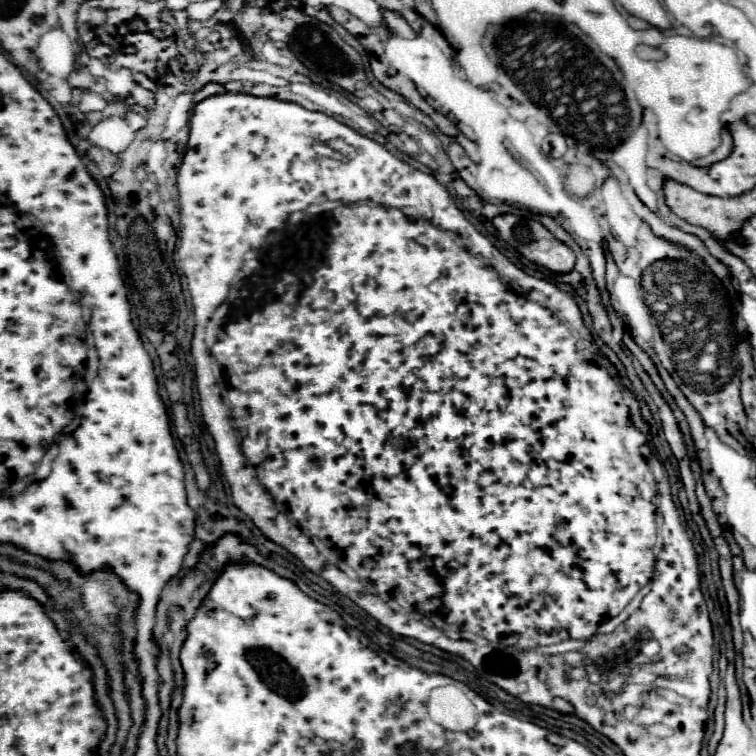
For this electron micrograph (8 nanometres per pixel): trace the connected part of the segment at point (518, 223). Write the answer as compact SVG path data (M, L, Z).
M498 215L494 217L494 227L498 229L498 235L508 243L512 245L518 253L522 253L526 259L534 259L532 263L552 271L552 273L568 273L572 271L574 263L576 263L576 255L572 255L572 249L566 247L564 243L560 243L542 223L538 221L532 221L532 219L524 219L524 217L518 217L518 215Z

